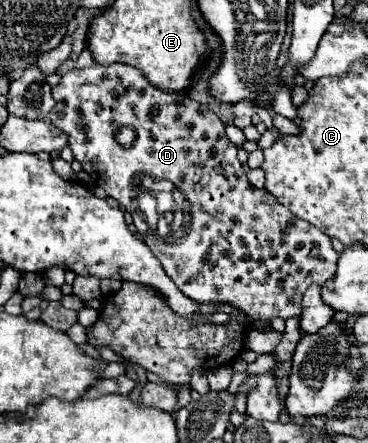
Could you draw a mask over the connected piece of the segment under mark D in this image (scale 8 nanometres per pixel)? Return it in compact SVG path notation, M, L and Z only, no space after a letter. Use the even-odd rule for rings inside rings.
M113 63L113 65L91 65L87 69L71 69L69 73L63 75L61 83L57 87L53 87L53 99L55 99L55 107L53 111L49 113L49 121L59 127L63 133L69 135L69 147L75 155L75 159L83 165L83 169L91 175L91 179L101 187L105 189L105 193L115 199L127 213L131 215L137 215L137 187L135 187L135 177L137 175L149 175L153 179L167 179L171 181L189 201L191 205L191 225L187 227L185 235L181 239L175 241L175 245L157 245L157 251L153 251L153 255L161 261L161 267L165 269L165 273L175 281L175 285L193 301L197 303L229 303L241 311L245 311L247 317L251 319L261 319L261 321L271 321L273 317L281 317L281 319L291 319L291 317L297 317L301 315L301 299L303 299L303 293L311 287L311 285L319 285L323 287L327 279L331 279L335 275L335 269L337 269L337 253L335 249L331 247L331 239L319 231L317 227L313 227L311 223L307 221L301 221L299 217L295 217L287 207L283 207L281 203L277 203L277 199L273 199L273 195L269 195L265 189L257 189L253 187L249 181L247 181L247 175L243 173L243 167L237 159L237 147L227 139L225 135L225 125L221 123L221 119L209 111L207 107L203 107L201 103L189 99L185 93L165 93L157 87L153 87L143 75L141 71L137 71L135 67L129 67L129 65L119 65L119 63Z

